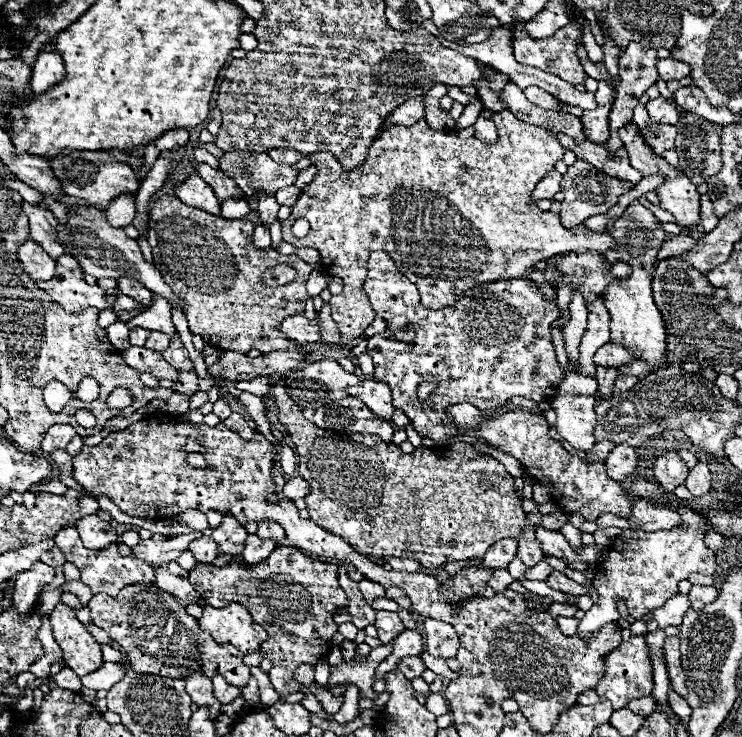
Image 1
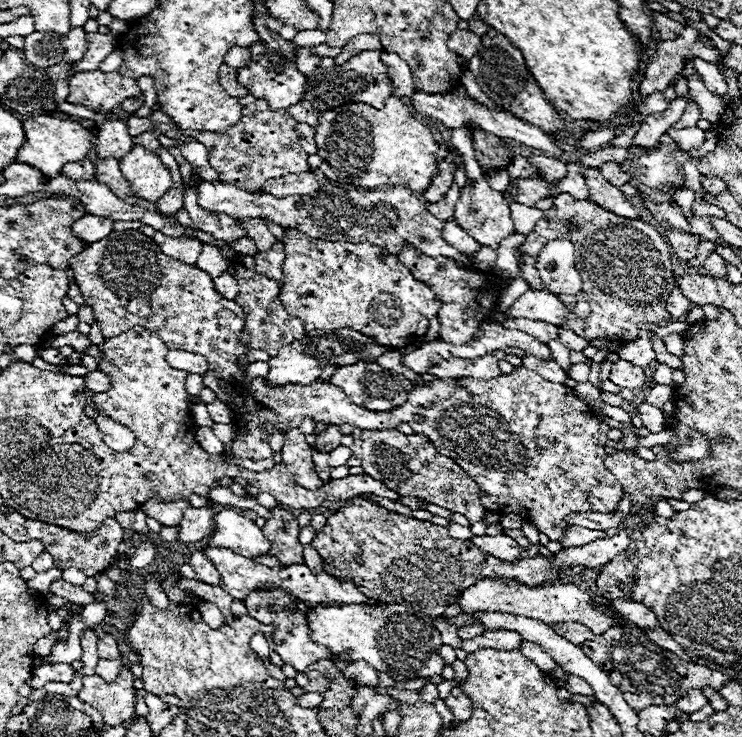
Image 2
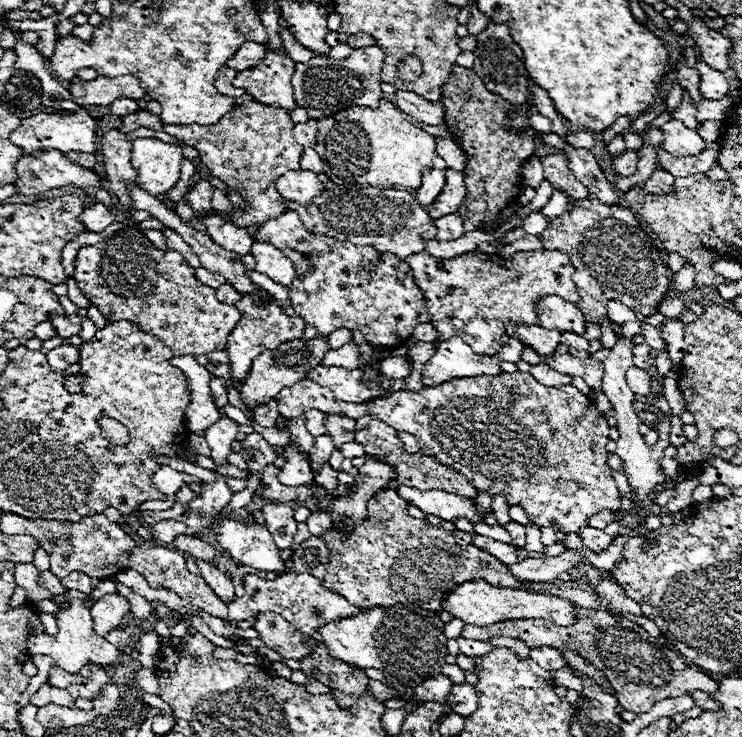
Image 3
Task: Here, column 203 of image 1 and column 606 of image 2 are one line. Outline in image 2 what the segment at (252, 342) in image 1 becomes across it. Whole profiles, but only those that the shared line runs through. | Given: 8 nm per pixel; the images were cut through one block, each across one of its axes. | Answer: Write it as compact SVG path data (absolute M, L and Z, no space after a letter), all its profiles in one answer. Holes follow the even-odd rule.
M560 194L554 200L554 210L560 212L560 218L538 220L534 230L522 244L522 253L526 264L520 266L520 272L526 278L526 282L530 284L530 288L542 288L538 272L534 268L534 256L549 240L566 239L574 242L576 268L578 268L580 278L582 278L582 290L578 292L578 296L560 296L560 298L568 308L572 308L578 300L588 302L590 304L590 316L588 318L576 318L574 314L570 314L568 322L562 328L570 328L582 338L604 336L604 338L614 340L614 342L630 342L630 340L636 340L638 334L640 334L640 330L636 328L638 322L650 322L650 324L656 324L656 326L668 326L672 322L670 314L664 308L668 294L676 286L674 272L672 272L672 254L670 254L668 242L658 234L658 230L652 224L648 224L640 218L636 218L636 220L618 218L616 214L610 214L608 210L602 210L602 206L598 206L596 202L574 200L570 194ZM568 224L574 224L576 228L568 230Z

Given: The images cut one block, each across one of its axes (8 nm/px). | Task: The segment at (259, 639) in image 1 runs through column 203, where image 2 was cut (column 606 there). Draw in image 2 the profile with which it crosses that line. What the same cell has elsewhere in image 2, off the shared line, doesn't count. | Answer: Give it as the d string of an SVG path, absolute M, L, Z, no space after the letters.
M484 578L484 580L478 580L476 584L468 586L460 594L456 604L460 606L460 612L464 612L464 614L500 612L500 614L514 614L514 616L534 618L534 620L540 620L544 624L578 622L578 624L588 626L594 634L602 634L610 626L618 624L612 616L598 612L598 608L592 606L590 596L586 592L582 592L578 586L562 584L562 582L556 582L554 586L548 584L548 586L528 588L526 584L520 584L520 582L512 582L512 586L510 586L508 580L502 580L502 578Z

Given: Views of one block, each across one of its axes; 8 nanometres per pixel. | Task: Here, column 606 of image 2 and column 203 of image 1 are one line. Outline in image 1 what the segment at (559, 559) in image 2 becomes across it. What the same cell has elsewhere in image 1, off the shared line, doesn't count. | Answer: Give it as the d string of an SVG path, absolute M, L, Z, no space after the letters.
M202 536L190 542L190 552L194 554L196 562L212 564L218 558L218 544L210 536Z

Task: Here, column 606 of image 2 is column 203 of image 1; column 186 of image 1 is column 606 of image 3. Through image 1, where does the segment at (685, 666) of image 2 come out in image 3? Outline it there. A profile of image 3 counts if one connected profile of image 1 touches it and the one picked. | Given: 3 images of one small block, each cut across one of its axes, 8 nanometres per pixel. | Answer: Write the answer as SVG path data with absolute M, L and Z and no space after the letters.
M578 608L578 622L570 626L558 626L550 620L522 619L507 620L488 625L486 627L466 624L463 627L462 638L468 640L488 640L494 636L512 636L520 638L528 644L528 648L534 646L570 646L570 650L578 650L582 658L588 662L594 662L606 678L610 678L614 690L618 692L618 702L624 710L644 714L654 706L654 702L660 702L662 698L676 698L678 694L690 694L694 690L704 690L708 694L716 692L718 682L704 672L700 672L696 666L688 666L682 662L680 652L670 650L662 642L654 640L646 630L642 630L638 624L608 614L604 610L586 610Z

